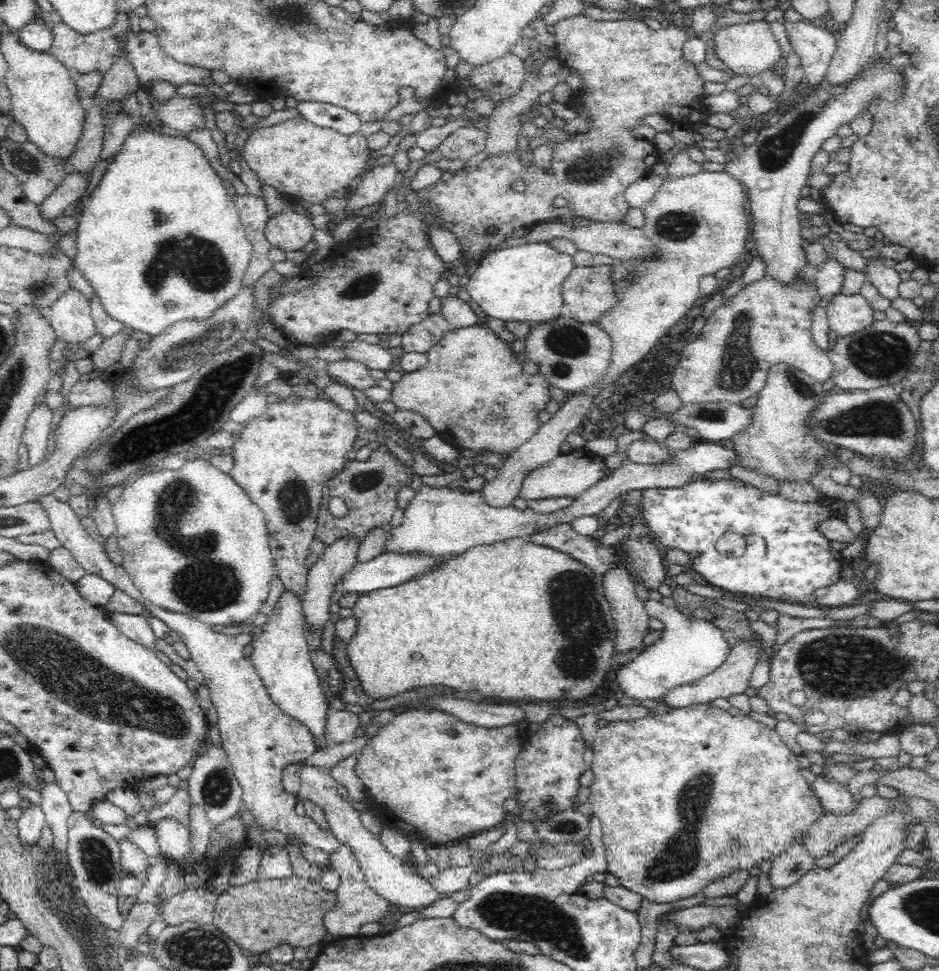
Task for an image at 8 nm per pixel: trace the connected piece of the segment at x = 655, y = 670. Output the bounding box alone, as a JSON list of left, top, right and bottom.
[617,599,730,700]

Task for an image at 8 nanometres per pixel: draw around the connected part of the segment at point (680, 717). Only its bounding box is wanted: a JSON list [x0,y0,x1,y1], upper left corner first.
[588,703,824,904]

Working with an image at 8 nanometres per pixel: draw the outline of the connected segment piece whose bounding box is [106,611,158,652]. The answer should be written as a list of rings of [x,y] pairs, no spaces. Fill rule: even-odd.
[[[106,611],[106,615],[114,627],[130,641],[140,644],[152,652],[157,651],[155,645],[158,639],[143,614],[120,614],[119,612]]]

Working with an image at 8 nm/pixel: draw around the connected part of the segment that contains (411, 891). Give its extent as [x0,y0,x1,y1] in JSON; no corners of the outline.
[299,765,442,910]

